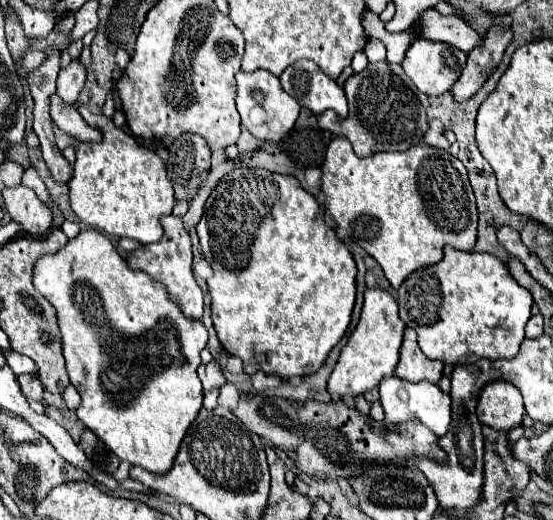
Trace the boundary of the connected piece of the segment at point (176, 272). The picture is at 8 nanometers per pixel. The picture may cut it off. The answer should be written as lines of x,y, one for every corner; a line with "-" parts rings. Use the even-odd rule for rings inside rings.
163,216
161,226
163,226
163,238
155,244
149,244
149,246
143,246
143,248
137,248
137,250
129,252
127,254
127,264
129,264
131,270
147,272
155,282
161,282
167,288
171,300
175,300
179,304
181,312
187,318
201,320
201,316
203,316
203,292
201,292
199,284
195,282
193,272
191,272
193,252
191,252
189,234
183,228
181,218
177,218
177,216

